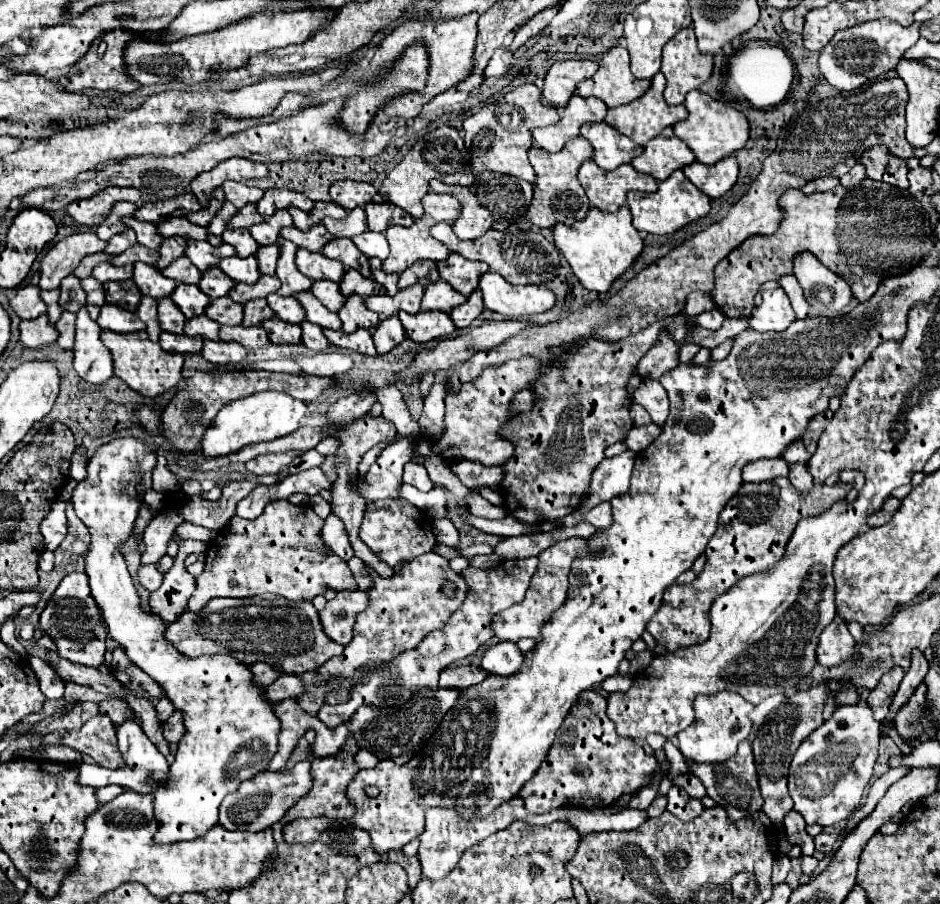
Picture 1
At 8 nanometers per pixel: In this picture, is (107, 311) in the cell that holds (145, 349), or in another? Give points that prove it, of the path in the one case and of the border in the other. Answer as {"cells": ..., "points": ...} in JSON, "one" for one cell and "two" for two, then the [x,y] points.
{"cells":"two","points":[[102,329],[112,330],[112,332],[119,332],[124,334],[130,332],[145,331]]}

